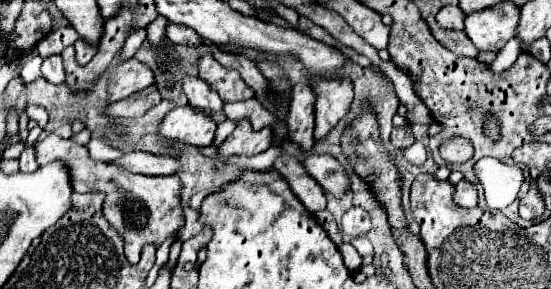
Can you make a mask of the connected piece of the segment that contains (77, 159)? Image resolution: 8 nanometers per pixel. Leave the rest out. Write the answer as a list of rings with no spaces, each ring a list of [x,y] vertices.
[[[54,133],[36,141],[34,153],[36,153],[38,165],[46,165],[52,161],[62,161],[64,165],[68,165],[66,167],[68,173],[72,177],[76,177],[76,191],[84,193],[88,189],[96,189],[106,195],[104,215],[110,221],[110,225],[122,233],[122,237],[126,241],[124,253],[130,263],[138,263],[140,249],[146,243],[162,245],[162,241],[166,241],[168,235],[180,233],[180,229],[184,225],[182,203],[180,203],[180,187],[182,185],[176,175],[170,175],[170,177],[134,175],[134,173],[128,173],[116,165],[92,161],[88,157],[88,149],[84,145],[78,145],[70,139],[62,139]]]

